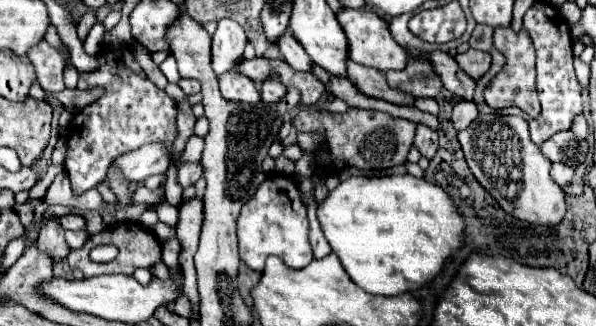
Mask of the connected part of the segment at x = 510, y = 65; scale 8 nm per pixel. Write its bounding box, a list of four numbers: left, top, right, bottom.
[484,24,540,118]

